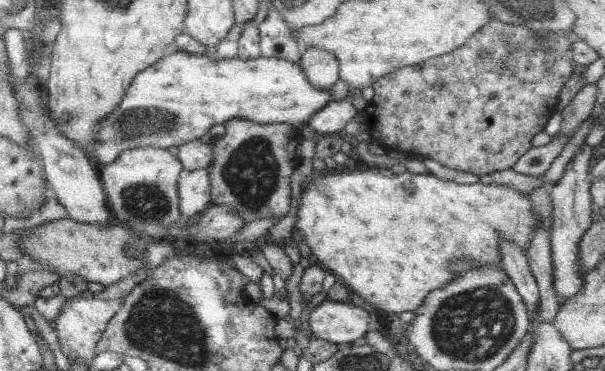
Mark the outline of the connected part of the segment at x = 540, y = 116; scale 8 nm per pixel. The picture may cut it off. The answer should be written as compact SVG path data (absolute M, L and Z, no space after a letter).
M491 18L488 24L485 24L478 32L475 32L461 47L455 48L448 54L438 56L438 58L428 59L424 62L400 67L392 72L375 80L371 86L374 89L374 96L370 99L364 110L365 124L367 132L372 137L374 147L379 151L398 150L408 152L408 155L420 154L424 158L437 160L448 168L462 170L462 172L471 172L478 176L490 174L504 169L512 169L515 162L527 151L530 150L534 135L542 132L549 116L556 111L559 102L560 90L568 81L575 70L575 64L571 61L574 36L566 31L558 32L540 32L533 31L526 25L511 25L498 19Z

